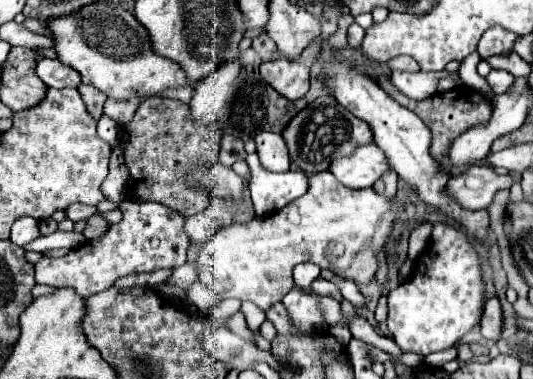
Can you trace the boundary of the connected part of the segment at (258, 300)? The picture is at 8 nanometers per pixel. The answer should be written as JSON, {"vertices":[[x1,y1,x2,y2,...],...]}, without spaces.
{"vertices":[[328,170,312,174,308,182,308,192,290,202,286,208,274,212,274,216,254,218,246,224,234,222,230,226,218,228,216,234,200,246,200,252,196,256,194,266,198,272,198,282,202,282,206,288,222,298,250,300,262,310,280,302,284,290,292,288,292,268,300,262,312,262,320,268,332,270,340,278,352,280,358,286,368,286,378,270,376,254,378,250,386,252,400,208,402,204,398,200,392,202,392,198,378,194,374,188,352,190,342,186]]}

